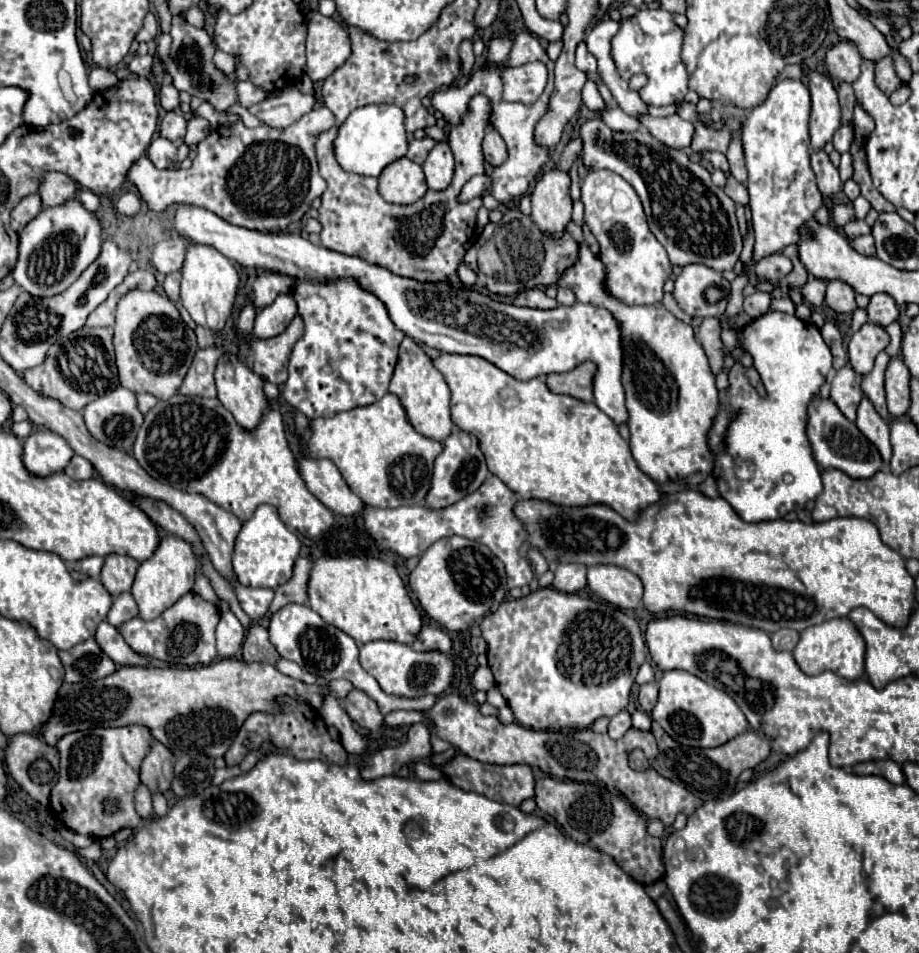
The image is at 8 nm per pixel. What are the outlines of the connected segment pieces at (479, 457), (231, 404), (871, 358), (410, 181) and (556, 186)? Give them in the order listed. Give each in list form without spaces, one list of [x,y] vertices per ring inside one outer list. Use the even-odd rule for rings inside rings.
[[[455,430],[445,442],[441,454],[435,458],[433,466],[433,476],[431,476],[431,488],[425,496],[425,508],[429,510],[439,510],[447,508],[459,500],[463,500],[467,494],[475,492],[487,478],[489,470],[485,466],[485,458],[477,446],[477,438],[473,434]]]
[[[227,352],[219,364],[217,364],[217,370],[215,370],[215,384],[217,384],[217,398],[221,400],[221,404],[233,414],[233,418],[237,420],[237,424],[243,428],[243,430],[253,430],[259,426],[263,414],[267,412],[267,396],[263,392],[263,378],[257,376],[255,372],[251,372],[245,364],[241,364],[241,360]]]
[[[875,322],[863,324],[847,344],[849,364],[859,376],[871,372],[877,354],[885,350],[887,344],[889,344],[889,334],[881,324]]]
[[[409,158],[391,162],[379,174],[379,194],[391,204],[413,204],[427,192],[425,176],[419,164]]]
[[[557,168],[539,176],[531,192],[531,220],[551,236],[559,236],[571,220],[571,182],[567,172]]]

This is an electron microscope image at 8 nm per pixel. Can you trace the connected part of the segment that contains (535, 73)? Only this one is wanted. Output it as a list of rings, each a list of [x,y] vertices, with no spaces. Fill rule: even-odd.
[[[543,64],[507,68],[503,72],[503,82],[503,96],[507,102],[533,104],[547,84],[547,68]]]

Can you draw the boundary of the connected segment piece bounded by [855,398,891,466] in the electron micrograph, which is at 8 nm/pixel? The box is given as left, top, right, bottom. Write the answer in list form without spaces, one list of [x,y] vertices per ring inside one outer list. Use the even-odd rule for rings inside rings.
[[[867,398],[861,400],[859,410],[857,410],[857,428],[875,444],[879,450],[883,464],[887,466],[891,460],[891,442],[889,442],[889,424],[875,412],[871,402]]]

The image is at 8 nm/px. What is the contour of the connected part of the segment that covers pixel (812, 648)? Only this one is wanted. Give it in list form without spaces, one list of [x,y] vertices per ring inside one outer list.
[[[835,618],[835,620],[827,620],[823,624],[805,628],[801,632],[799,644],[793,650],[793,658],[805,674],[813,676],[813,674],[821,674],[825,670],[833,670],[835,674],[839,674],[841,678],[847,678],[847,680],[857,680],[865,674],[863,656],[865,656],[865,640],[849,618]]]

